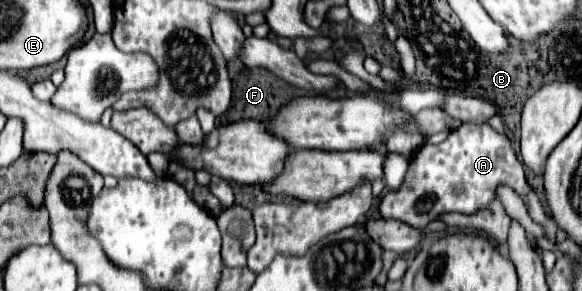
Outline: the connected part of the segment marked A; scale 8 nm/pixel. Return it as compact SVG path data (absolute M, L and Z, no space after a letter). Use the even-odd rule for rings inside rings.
M464 122L458 130L450 132L450 136L442 144L420 146L420 150L410 160L404 184L394 192L384 194L378 210L382 218L394 218L406 222L412 228L424 228L428 222L446 212L472 214L480 208L486 208L488 202L496 198L498 184L508 184L520 196L528 196L530 218L540 224L546 232L546 238L556 244L556 222L552 222L552 218L546 214L544 204L540 204L538 196L528 186L524 168L516 158L510 138L496 132L488 124Z

